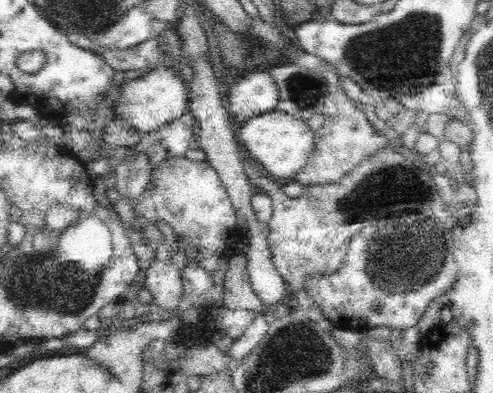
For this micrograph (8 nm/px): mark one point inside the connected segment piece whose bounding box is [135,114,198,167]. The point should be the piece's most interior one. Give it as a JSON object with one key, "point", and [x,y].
{"point":[172,140]}

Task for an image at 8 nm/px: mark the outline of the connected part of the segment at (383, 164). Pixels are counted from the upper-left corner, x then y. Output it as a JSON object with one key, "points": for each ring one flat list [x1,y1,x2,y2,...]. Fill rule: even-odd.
{"points":[[394,143,380,152,371,154,356,168,347,172,337,183,304,186,296,198,282,191,280,181,259,172,258,165,251,165,243,158,244,168,255,191,270,196,273,215,266,226,270,259,276,272,290,284,293,295,304,289,306,276,332,274,340,268,347,253,350,239,365,226,394,212,414,211,435,218,444,226,459,223,456,216,446,209,446,203,433,183,432,170,425,168,418,159]]}

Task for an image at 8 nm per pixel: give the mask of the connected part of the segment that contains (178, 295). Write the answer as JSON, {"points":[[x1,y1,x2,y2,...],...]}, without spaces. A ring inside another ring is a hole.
{"points":[[172,259,156,260,145,270,145,288,153,296,154,303,167,311,173,311,184,298,181,270]]}

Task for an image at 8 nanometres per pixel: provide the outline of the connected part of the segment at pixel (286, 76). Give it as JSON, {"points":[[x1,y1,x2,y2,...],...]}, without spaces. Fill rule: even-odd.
{"points":[[287,60,268,71,278,87,276,109,305,121,321,112,328,96,322,76]]}

